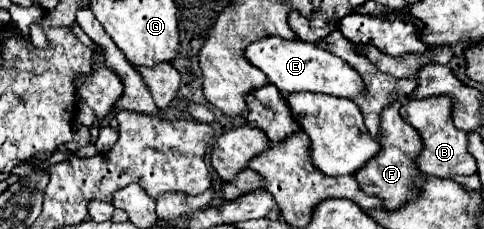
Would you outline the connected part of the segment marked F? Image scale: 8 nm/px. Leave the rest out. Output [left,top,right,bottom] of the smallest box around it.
[354,102,422,210]

